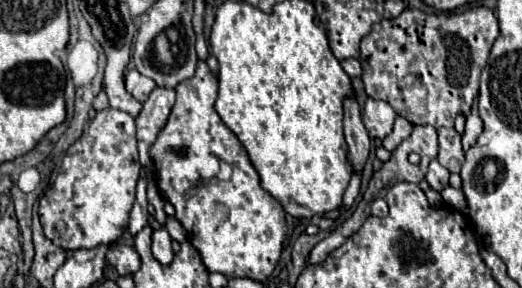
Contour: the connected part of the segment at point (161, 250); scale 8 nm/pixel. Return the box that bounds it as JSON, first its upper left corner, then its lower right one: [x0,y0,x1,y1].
[152,228,174,266]

